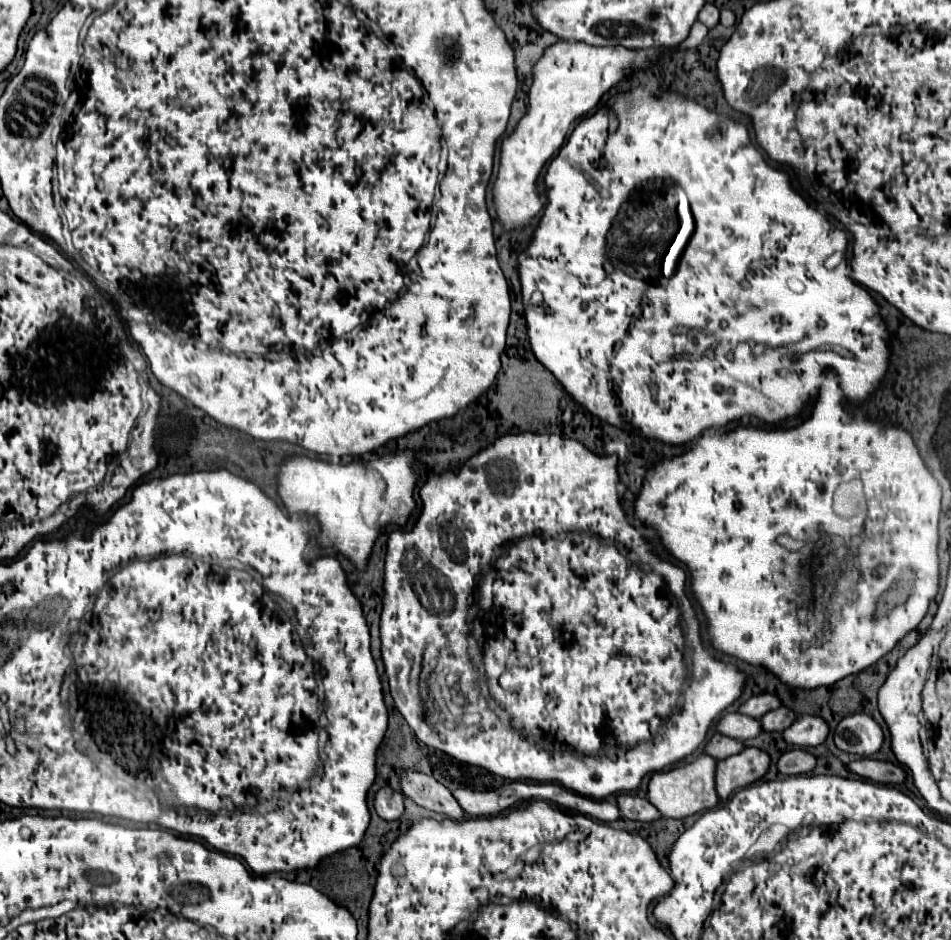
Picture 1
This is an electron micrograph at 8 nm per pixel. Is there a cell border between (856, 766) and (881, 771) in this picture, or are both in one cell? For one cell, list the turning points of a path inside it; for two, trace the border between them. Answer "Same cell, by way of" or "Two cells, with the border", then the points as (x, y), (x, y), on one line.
Same cell, by way of (868, 771)

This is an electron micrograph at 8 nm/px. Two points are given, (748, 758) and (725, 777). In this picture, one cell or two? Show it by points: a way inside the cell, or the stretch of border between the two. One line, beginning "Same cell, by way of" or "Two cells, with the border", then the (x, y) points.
Same cell, by way of (732, 761)

